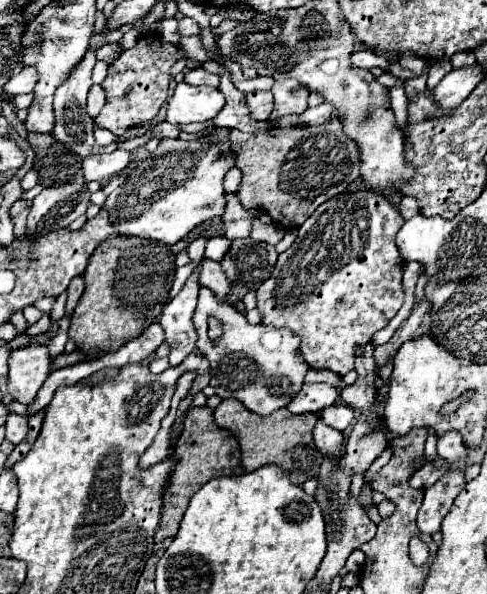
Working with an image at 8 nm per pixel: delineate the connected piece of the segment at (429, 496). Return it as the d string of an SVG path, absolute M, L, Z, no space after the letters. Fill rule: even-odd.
M454 469L446 471L444 477L440 477L432 487L424 489L424 501L418 511L418 529L422 533L432 535L440 531L446 513L450 511L454 499L464 489L464 485L464 475L458 469Z

